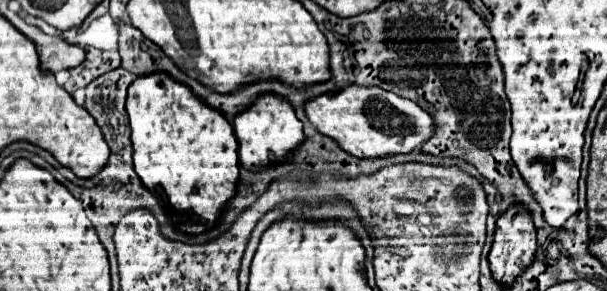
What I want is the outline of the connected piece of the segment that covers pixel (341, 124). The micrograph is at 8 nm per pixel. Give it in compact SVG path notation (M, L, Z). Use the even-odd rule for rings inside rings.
M348 86L344 90L316 96L304 104L306 118L310 124L320 132L330 138L334 138L344 150L356 158L376 158L376 156L388 156L388 154L398 154L398 152L412 152L420 144L424 144L432 136L432 116L422 110L416 102L404 100L388 90L380 90L380 86Z

